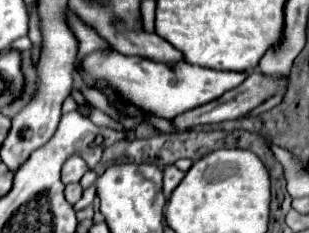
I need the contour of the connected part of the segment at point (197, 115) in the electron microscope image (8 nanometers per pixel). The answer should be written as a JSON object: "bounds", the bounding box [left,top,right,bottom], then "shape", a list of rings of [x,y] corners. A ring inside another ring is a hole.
{"bounds":[173,70,289,130],"shape":[[[259,70],[251,72],[237,88],[233,90],[227,90],[221,98],[205,104],[205,106],[197,106],[189,112],[183,112],[181,116],[175,116],[173,124],[179,128],[179,130],[187,130],[191,126],[197,126],[197,124],[211,124],[211,122],[223,122],[223,120],[233,120],[233,118],[241,118],[245,114],[249,114],[251,110],[255,110],[259,104],[263,104],[267,98],[271,98],[275,92],[285,92],[289,84],[289,76],[267,76],[267,74],[261,74]]]}

